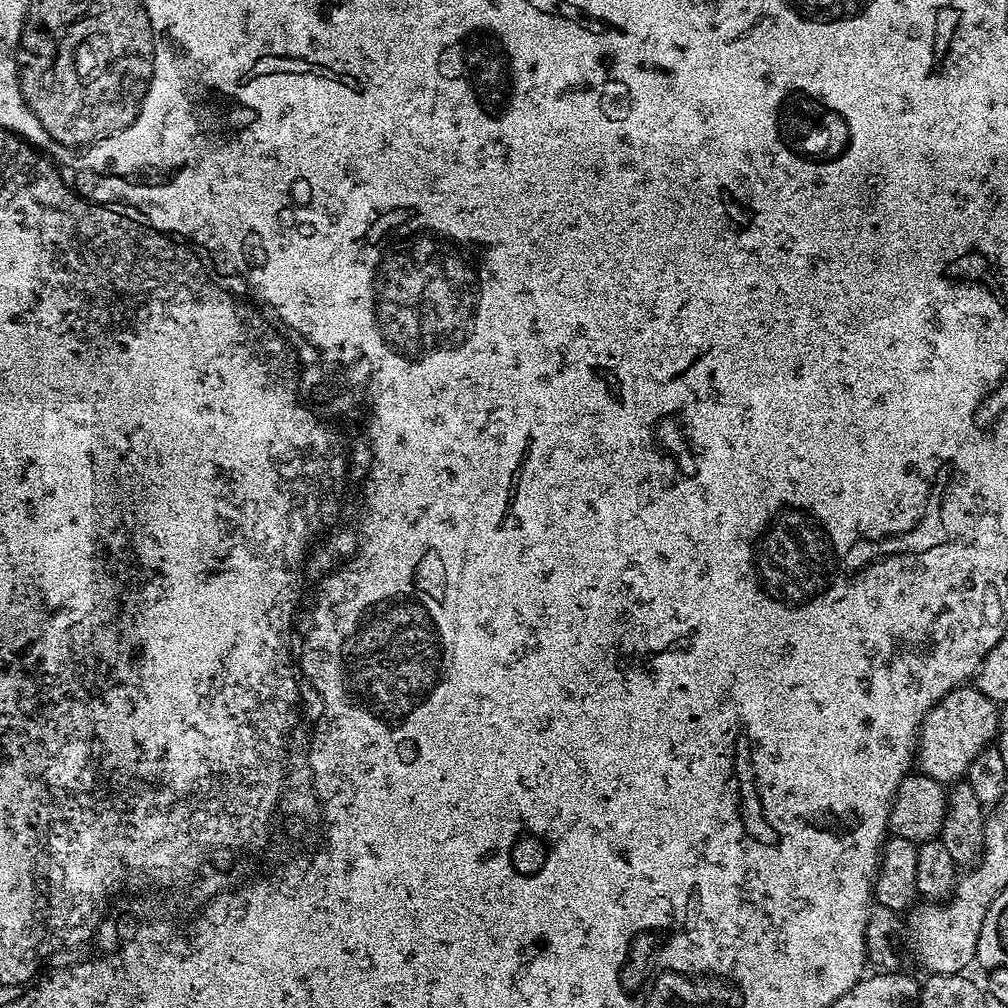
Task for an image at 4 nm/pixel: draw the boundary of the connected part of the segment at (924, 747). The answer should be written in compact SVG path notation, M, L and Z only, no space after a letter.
M961 686L946 694L926 714L916 741L915 763L923 775L945 786L967 777L970 762L995 741L1000 710L995 700L986 698L974 686Z

